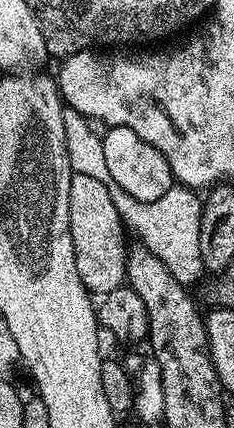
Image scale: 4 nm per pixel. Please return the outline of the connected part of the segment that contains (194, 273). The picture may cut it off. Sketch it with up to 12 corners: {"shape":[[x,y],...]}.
{"shape":[[113,193],[124,222],[177,279],[204,276],[200,194]]}

